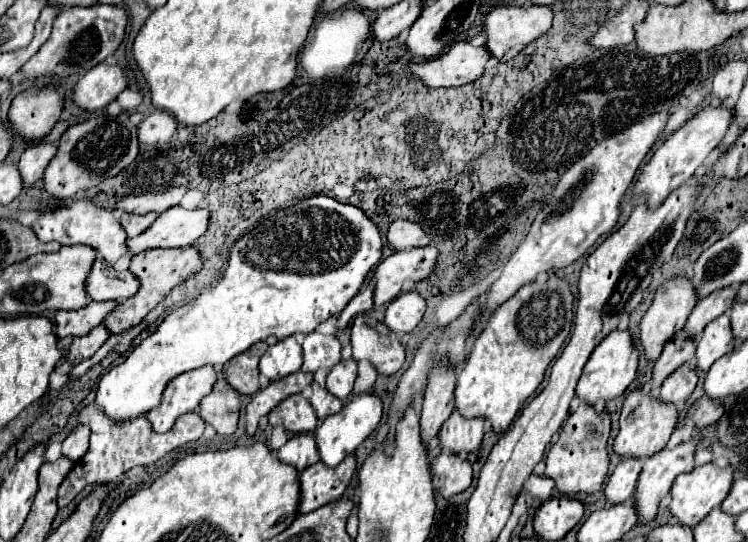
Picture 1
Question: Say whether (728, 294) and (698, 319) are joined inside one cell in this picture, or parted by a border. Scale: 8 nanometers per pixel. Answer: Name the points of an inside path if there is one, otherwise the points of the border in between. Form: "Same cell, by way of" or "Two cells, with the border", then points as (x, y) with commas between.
Same cell, by way of (710, 300)

